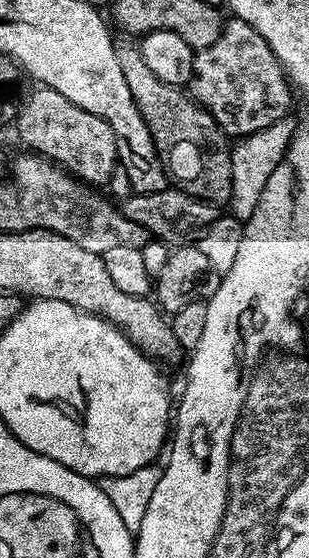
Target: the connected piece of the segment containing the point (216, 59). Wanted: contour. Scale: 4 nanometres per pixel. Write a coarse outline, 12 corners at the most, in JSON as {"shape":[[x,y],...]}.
{"shape":[[228,19],[196,51],[191,99],[228,138],[288,119],[277,54]]}

